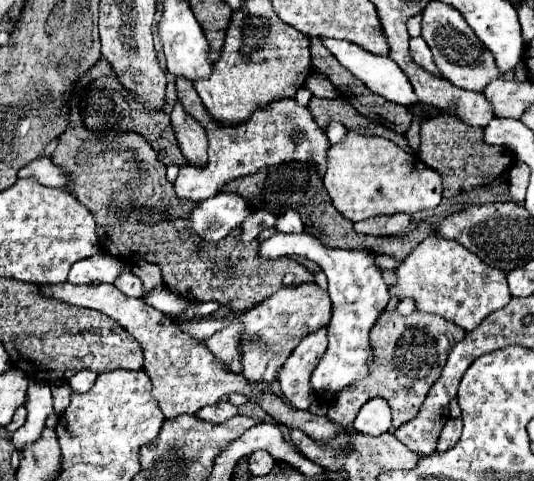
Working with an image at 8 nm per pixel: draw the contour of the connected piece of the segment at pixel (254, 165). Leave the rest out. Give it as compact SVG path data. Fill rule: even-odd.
M176 79L176 93L178 101L184 105L188 115L198 119L198 123L204 127L208 135L208 157L210 157L204 169L180 167L180 173L174 181L178 197L200 199L200 201L208 199L216 195L216 191L220 191L224 183L230 183L236 177L256 173L262 167L278 165L282 161L314 161L320 169L320 175L324 175L326 151L330 147L328 137L314 123L310 111L306 107L298 107L294 99L280 99L270 107L256 111L246 123L240 123L236 127L224 127L220 123L214 123L212 117L206 113L192 81Z

